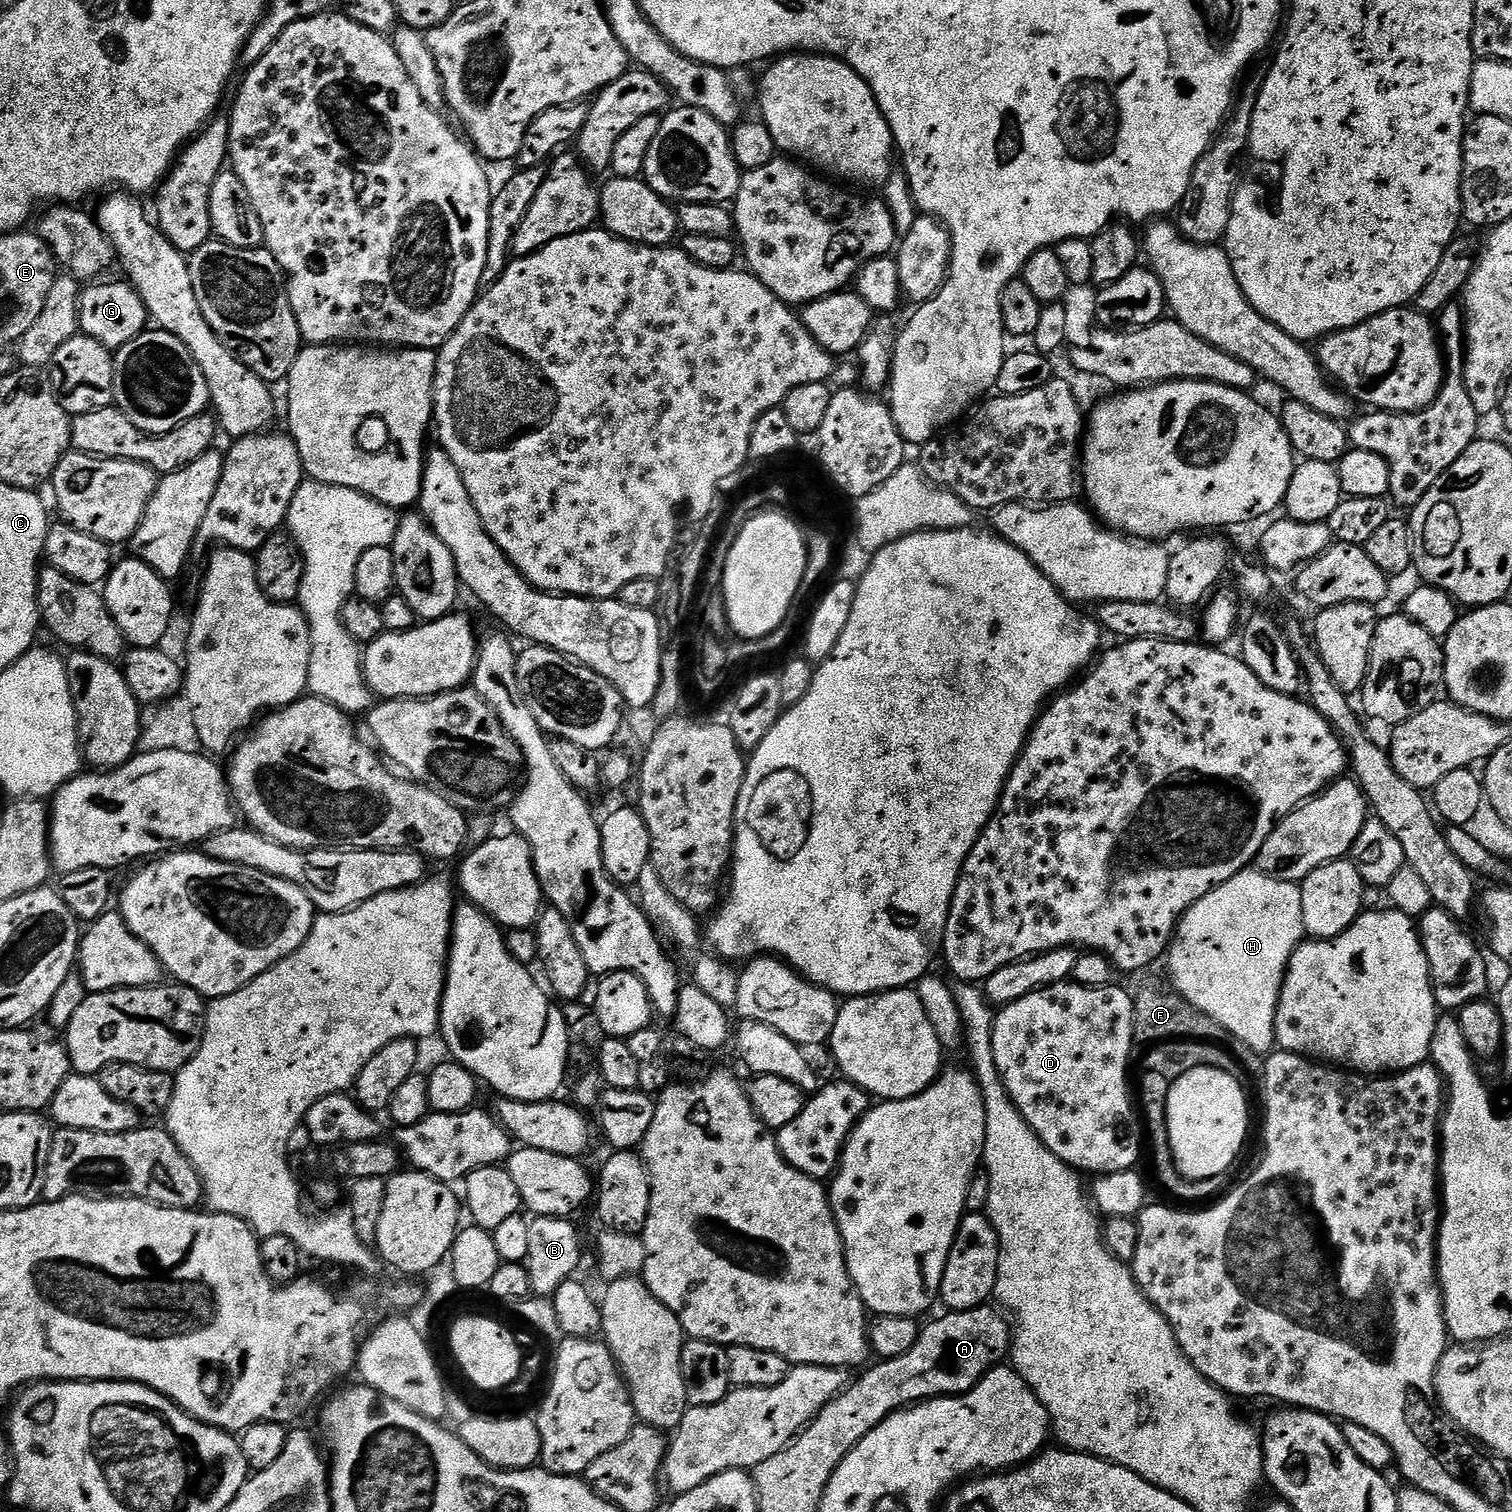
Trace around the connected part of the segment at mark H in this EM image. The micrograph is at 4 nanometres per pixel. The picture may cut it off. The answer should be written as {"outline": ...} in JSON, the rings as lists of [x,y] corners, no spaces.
{"outline":[[[1249,866],[1243,872],[1234,874],[1234,878],[1222,882],[1222,886],[1210,890],[1210,894],[1206,894],[1206,898],[1202,898],[1193,908],[1188,909],[1181,916],[1175,937],[1170,945],[1170,951],[1166,956],[1168,968],[1172,971],[1170,983],[1191,1004],[1198,1006],[1198,1010],[1210,1014],[1210,1018],[1214,1018],[1214,1022],[1218,1022],[1227,1032],[1234,1034],[1234,1038],[1246,1042],[1246,1046],[1250,1046],[1250,1050],[1261,1054],[1271,1053],[1277,1047],[1276,1011],[1280,1005],[1280,991],[1284,985],[1284,975],[1286,974],[1288,963],[1294,954],[1294,950],[1305,939],[1305,936],[1304,923],[1302,922],[1302,894],[1300,893],[1300,884],[1290,880],[1279,880],[1276,876],[1270,875],[1269,872],[1261,872],[1255,867]]]}

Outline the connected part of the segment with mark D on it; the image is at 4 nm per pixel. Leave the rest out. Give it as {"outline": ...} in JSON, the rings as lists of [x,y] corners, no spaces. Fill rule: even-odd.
{"outline":[[[1075,982],[1047,984],[1003,1005],[996,1012],[992,1039],[1000,1080],[1034,1134],[1064,1164],[1081,1173],[1101,1176],[1135,1169],[1140,1160],[1140,1132],[1142,1136],[1134,1096],[1128,1093],[1128,1059],[1136,1040],[1134,996],[1124,988],[1112,987],[1087,988]]]}

